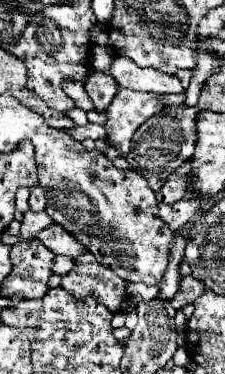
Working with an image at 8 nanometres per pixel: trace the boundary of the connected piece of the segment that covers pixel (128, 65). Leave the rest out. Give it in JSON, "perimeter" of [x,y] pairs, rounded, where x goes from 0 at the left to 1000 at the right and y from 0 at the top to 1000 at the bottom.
{"perimeter":[[[520,147],[493,168],[484,195],[511,206],[529,233],[653,243],[653,249],[813,249],[813,233],[778,201],[742,201],[707,184],[609,179],[582,158]]]}

